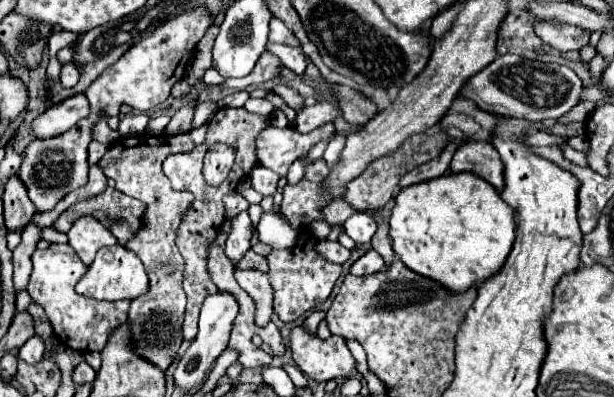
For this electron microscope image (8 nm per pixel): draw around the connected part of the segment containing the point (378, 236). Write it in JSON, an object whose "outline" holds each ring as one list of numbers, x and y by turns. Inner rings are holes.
{"outline":[[368,210,368,212,372,217,375,217,375,221,377,221,377,225,379,225,379,229,377,229,377,233,375,233,371,245,373,245,375,251,381,251,381,255,385,255,385,261,387,261,387,265,389,265,389,263,393,261,393,249,391,249,389,237,387,237,389,221,387,221,387,219,379,219,379,217,375,215,374,210]]}

